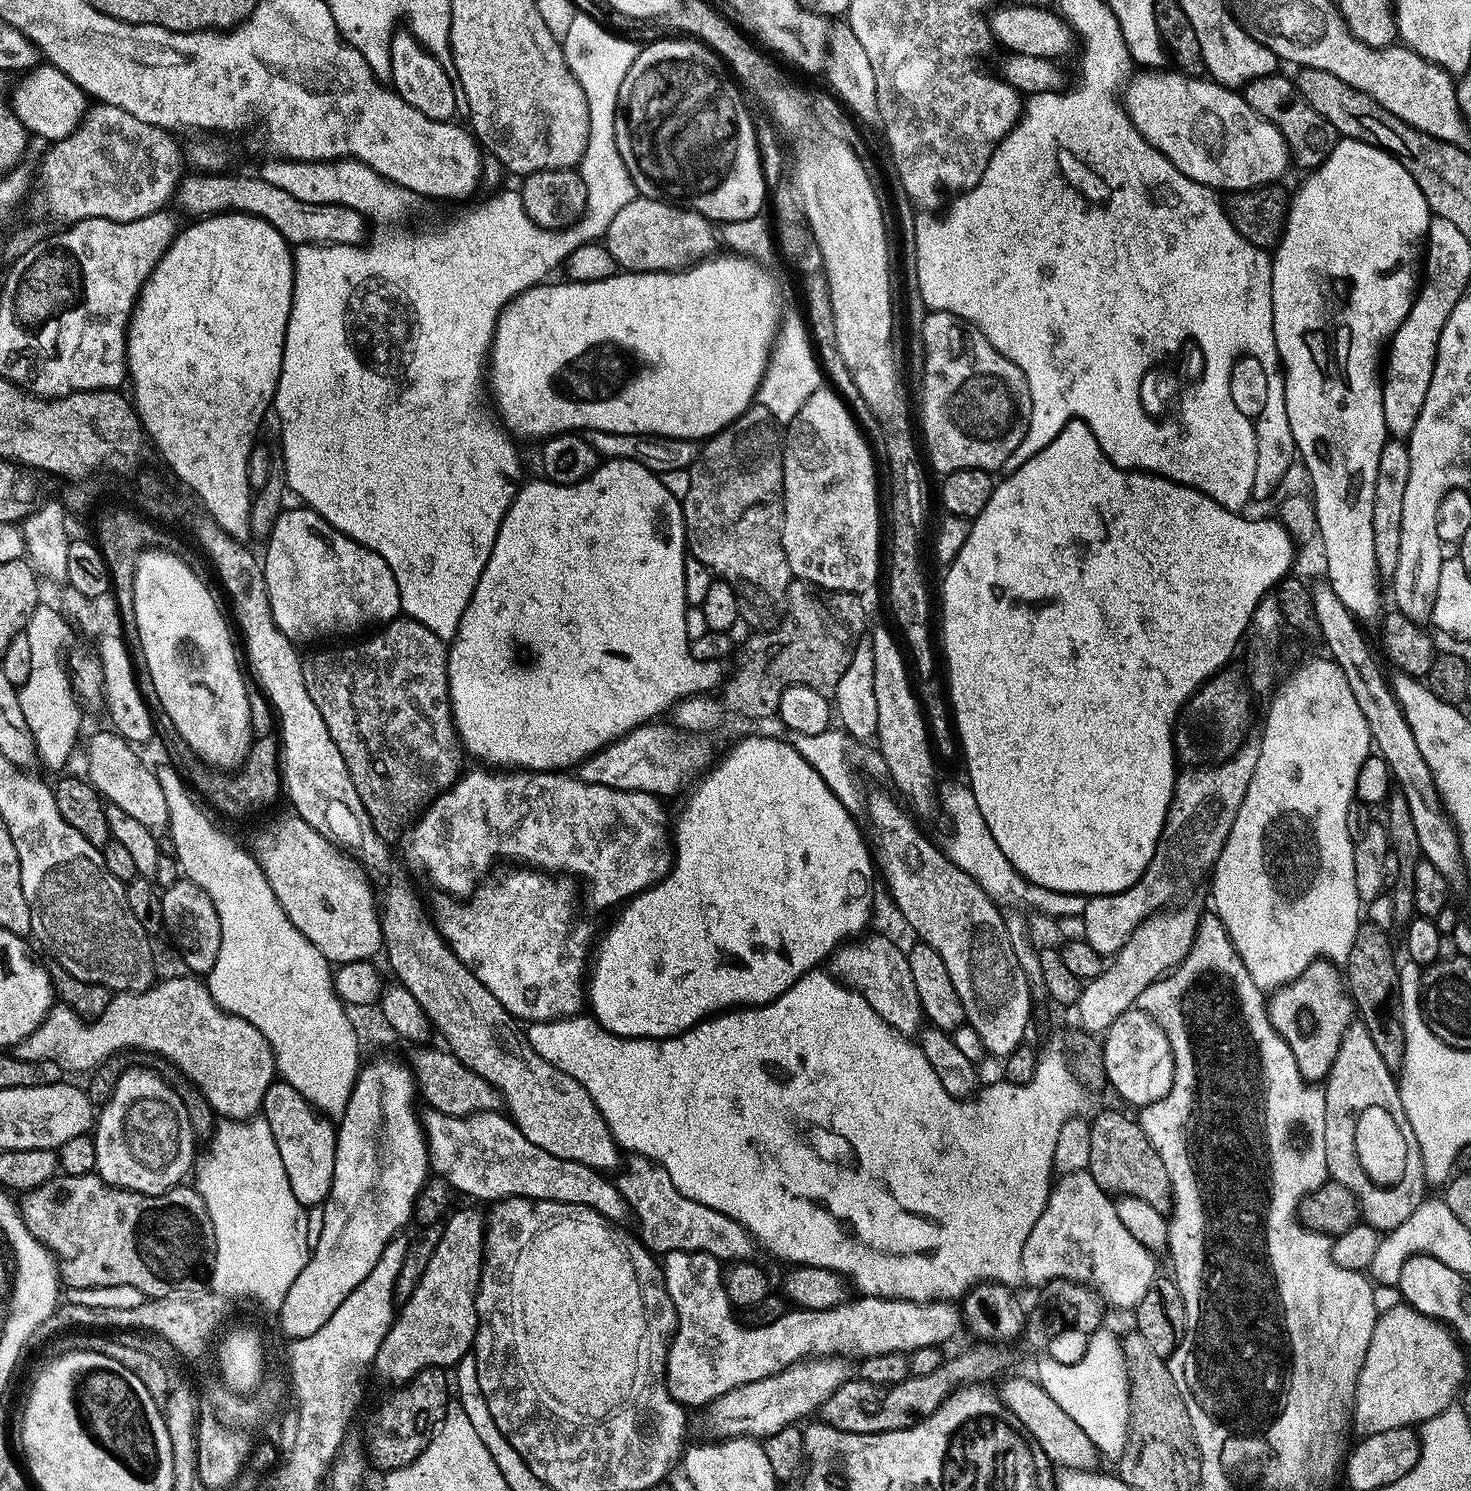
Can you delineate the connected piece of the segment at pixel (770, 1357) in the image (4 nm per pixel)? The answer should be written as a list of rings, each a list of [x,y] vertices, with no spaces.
[[[665,1252],[662,1256],[662,1265],[664,1269],[665,1288],[668,1291],[670,1299],[674,1304],[676,1311],[676,1333],[672,1338],[672,1344],[669,1346],[669,1352],[666,1363],[666,1379],[668,1382],[668,1393],[672,1395],[673,1400],[677,1400],[685,1409],[691,1408],[703,1409],[712,1401],[719,1398],[722,1394],[726,1394],[730,1390],[734,1390],[738,1386],[742,1386],[746,1382],[754,1382],[761,1380],[767,1376],[772,1376],[776,1372],[783,1371],[784,1368],[791,1367],[792,1364],[798,1364],[801,1360],[811,1357],[815,1354],[820,1358],[863,1358],[866,1356],[886,1355],[891,1352],[897,1354],[909,1354],[918,1350],[920,1347],[930,1347],[932,1345],[943,1345],[943,1340],[948,1340],[956,1331],[962,1328],[962,1313],[959,1307],[950,1302],[921,1302],[919,1300],[897,1300],[895,1298],[885,1298],[883,1296],[860,1296],[856,1300],[849,1299],[843,1304],[839,1304],[837,1308],[828,1308],[824,1312],[807,1313],[805,1322],[801,1328],[796,1328],[796,1324],[790,1317],[784,1316],[781,1320],[776,1320],[773,1324],[764,1324],[761,1328],[743,1328],[738,1321],[732,1317],[734,1313],[734,1305],[729,1300],[726,1290],[724,1289],[724,1273],[722,1271],[721,1261],[715,1256],[706,1254],[705,1252]]]

